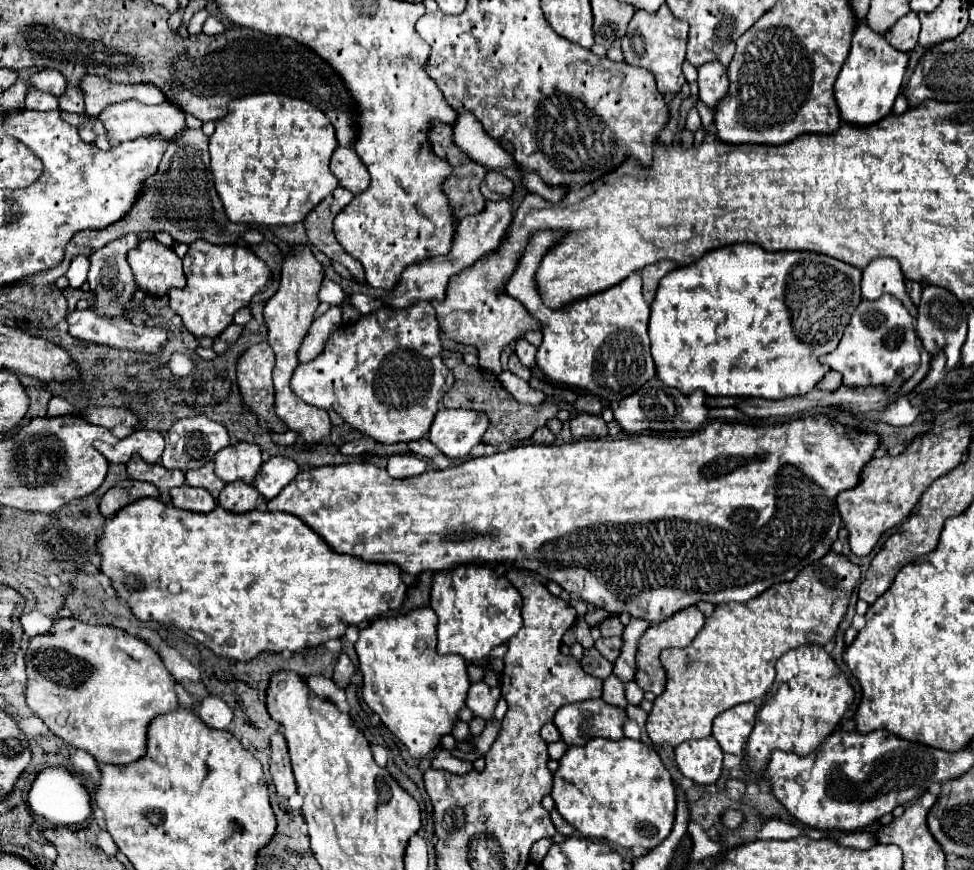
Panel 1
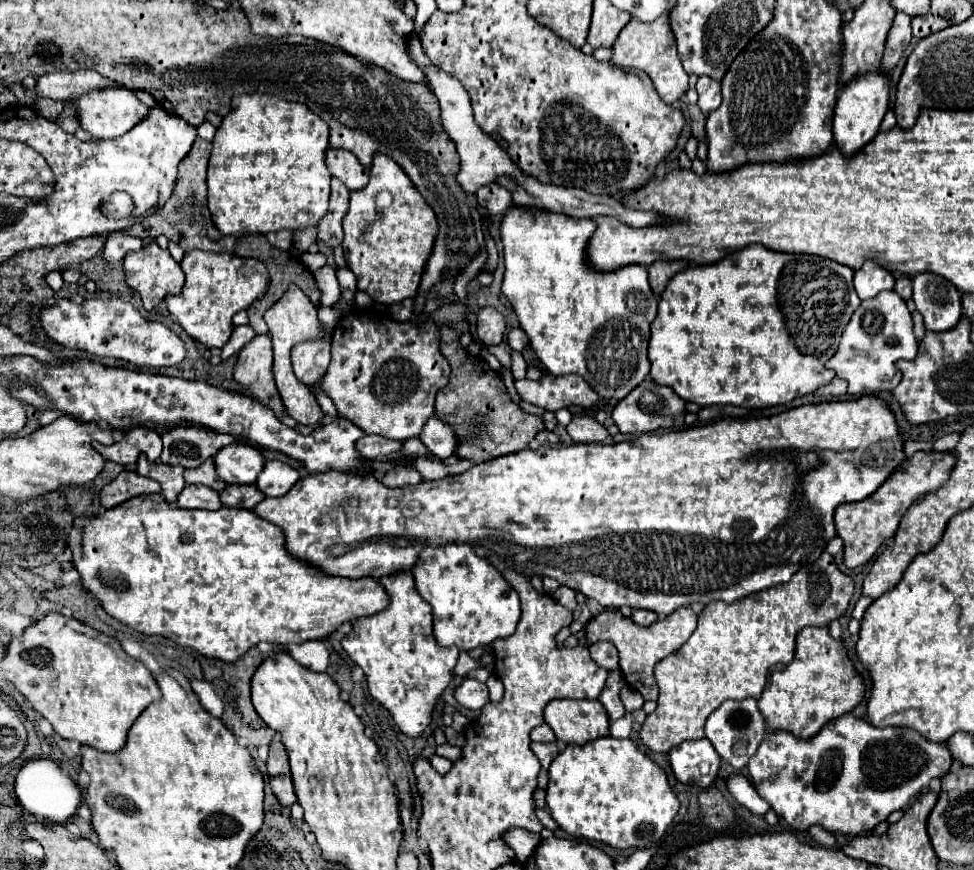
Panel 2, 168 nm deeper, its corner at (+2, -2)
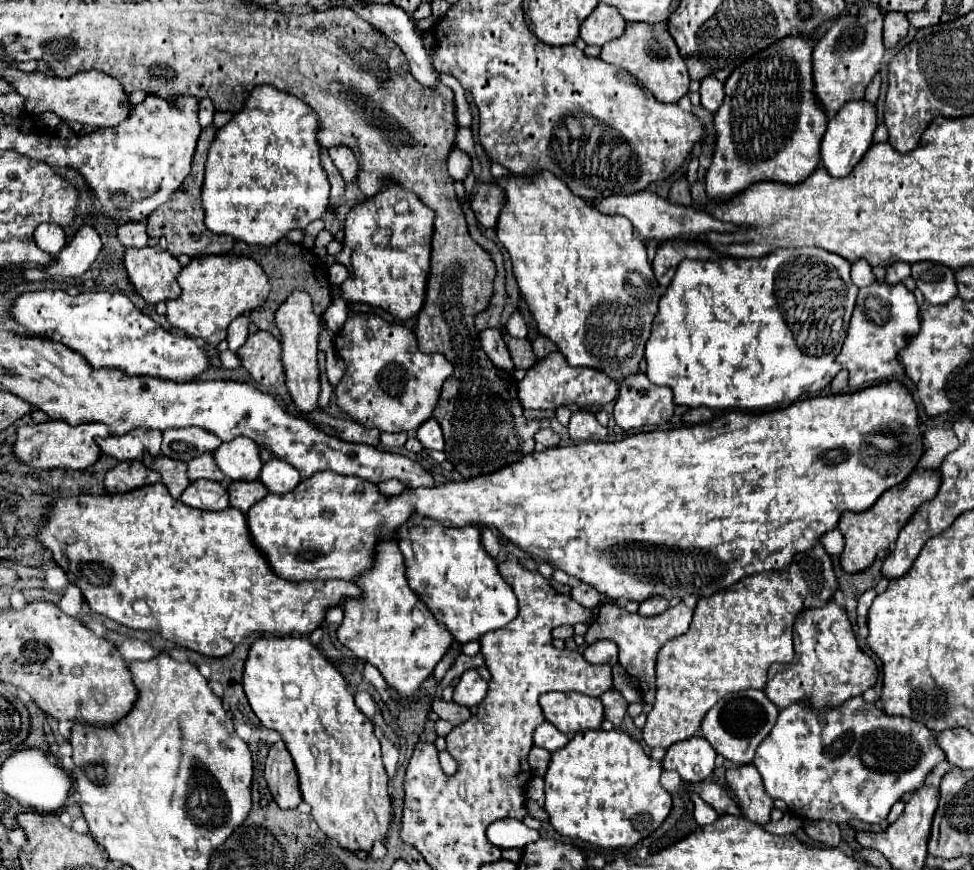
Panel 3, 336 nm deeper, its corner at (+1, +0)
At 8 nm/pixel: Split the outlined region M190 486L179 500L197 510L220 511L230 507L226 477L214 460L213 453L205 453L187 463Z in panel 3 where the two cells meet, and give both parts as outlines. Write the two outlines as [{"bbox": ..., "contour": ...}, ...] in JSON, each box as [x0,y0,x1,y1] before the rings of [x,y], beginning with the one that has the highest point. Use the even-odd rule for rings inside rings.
[{"bbox":[187,453,226,482],"contour":[[[213,453],[202,454],[187,463],[187,475],[191,481],[208,479],[215,482],[226,482],[225,474],[218,468]]]},{"bbox":[179,479,230,511],"contour":[[[208,479],[191,481],[179,500],[186,506],[203,511],[220,511],[230,507],[226,484]]]}]

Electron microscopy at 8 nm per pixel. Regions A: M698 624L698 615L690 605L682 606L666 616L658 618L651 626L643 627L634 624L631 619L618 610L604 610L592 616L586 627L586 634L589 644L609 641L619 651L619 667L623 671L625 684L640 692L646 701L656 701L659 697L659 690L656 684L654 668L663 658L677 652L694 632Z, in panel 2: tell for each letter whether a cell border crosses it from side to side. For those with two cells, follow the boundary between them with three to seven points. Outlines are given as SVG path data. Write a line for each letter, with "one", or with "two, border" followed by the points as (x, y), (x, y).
A: one

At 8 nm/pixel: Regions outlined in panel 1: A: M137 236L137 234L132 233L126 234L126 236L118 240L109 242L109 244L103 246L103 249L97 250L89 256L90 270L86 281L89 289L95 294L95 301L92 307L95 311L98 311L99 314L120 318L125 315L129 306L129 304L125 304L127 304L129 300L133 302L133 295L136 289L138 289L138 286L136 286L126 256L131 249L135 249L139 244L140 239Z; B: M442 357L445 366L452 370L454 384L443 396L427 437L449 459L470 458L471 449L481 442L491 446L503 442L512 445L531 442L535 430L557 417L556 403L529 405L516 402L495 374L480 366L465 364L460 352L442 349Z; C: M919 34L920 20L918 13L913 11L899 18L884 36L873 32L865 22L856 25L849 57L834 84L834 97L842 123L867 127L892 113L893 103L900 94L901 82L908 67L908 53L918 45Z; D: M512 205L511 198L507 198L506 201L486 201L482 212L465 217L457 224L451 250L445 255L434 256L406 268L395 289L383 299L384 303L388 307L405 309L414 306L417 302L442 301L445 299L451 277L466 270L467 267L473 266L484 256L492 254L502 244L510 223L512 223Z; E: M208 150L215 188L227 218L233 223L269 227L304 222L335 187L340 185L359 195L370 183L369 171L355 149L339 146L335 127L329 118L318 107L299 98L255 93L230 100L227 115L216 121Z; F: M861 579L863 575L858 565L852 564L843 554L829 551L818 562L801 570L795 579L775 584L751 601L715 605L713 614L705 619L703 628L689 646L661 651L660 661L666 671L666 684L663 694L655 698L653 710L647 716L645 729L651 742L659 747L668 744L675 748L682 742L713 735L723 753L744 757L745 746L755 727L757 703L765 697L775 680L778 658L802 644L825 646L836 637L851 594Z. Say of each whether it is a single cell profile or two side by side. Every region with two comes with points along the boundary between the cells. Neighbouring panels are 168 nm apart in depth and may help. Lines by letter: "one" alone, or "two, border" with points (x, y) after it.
A: one
B: two, border (441, 407), (460, 407), (482, 411), (487, 419), (487, 427), (481, 436), (482, 441)
C: two, border (884, 36), (888, 43), (907, 53)
D: one
E: two, border (337, 144), (330, 155), (329, 169), (339, 184)
F: two, border (757, 702), (749, 700), (736, 703), (721, 711), (712, 720), (712, 734)

